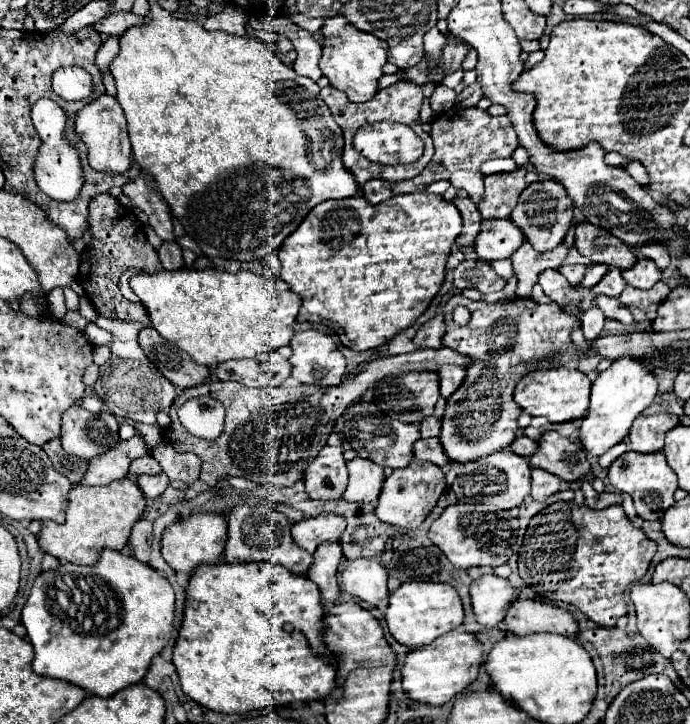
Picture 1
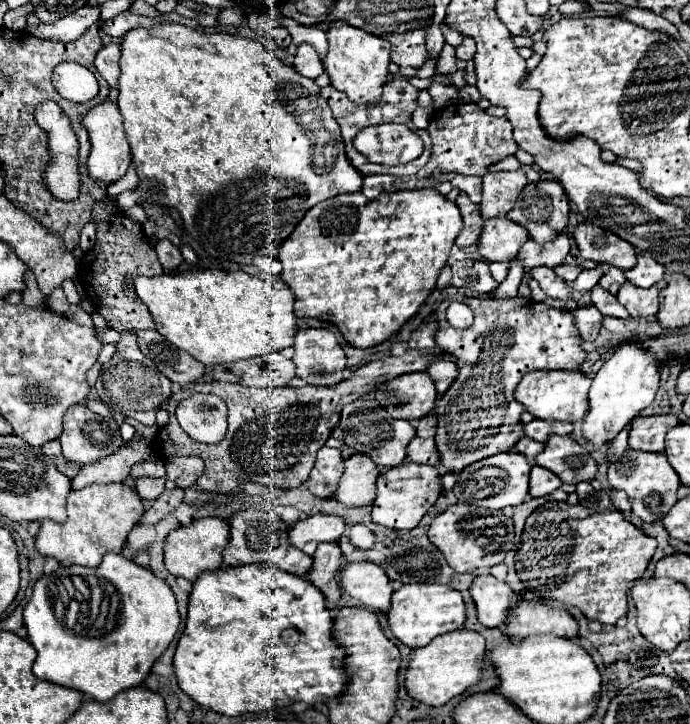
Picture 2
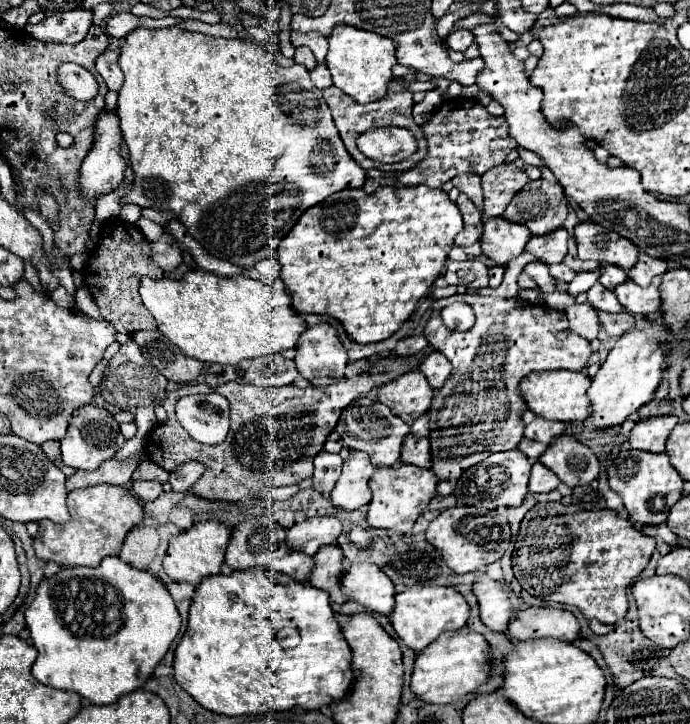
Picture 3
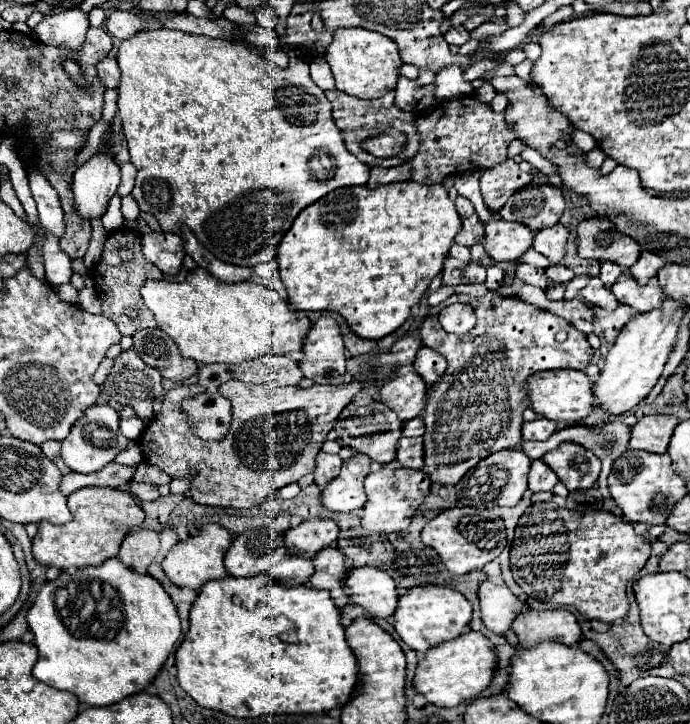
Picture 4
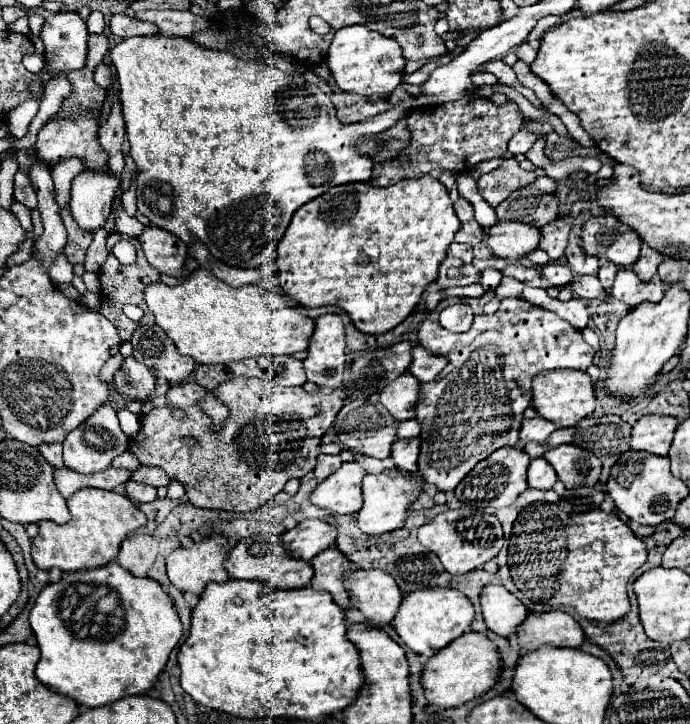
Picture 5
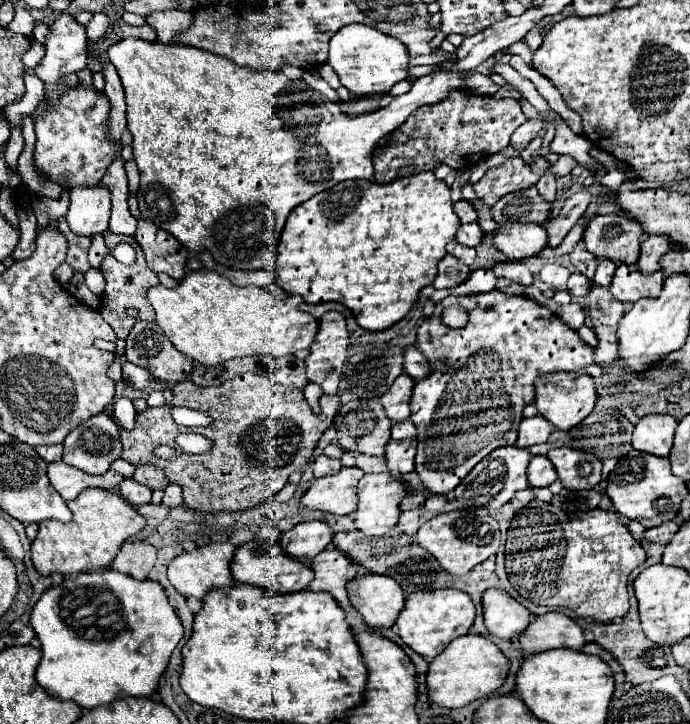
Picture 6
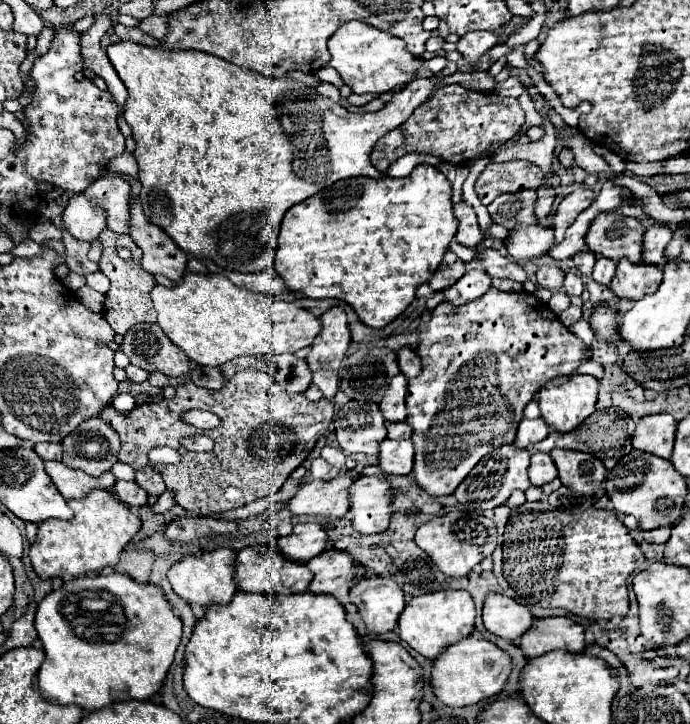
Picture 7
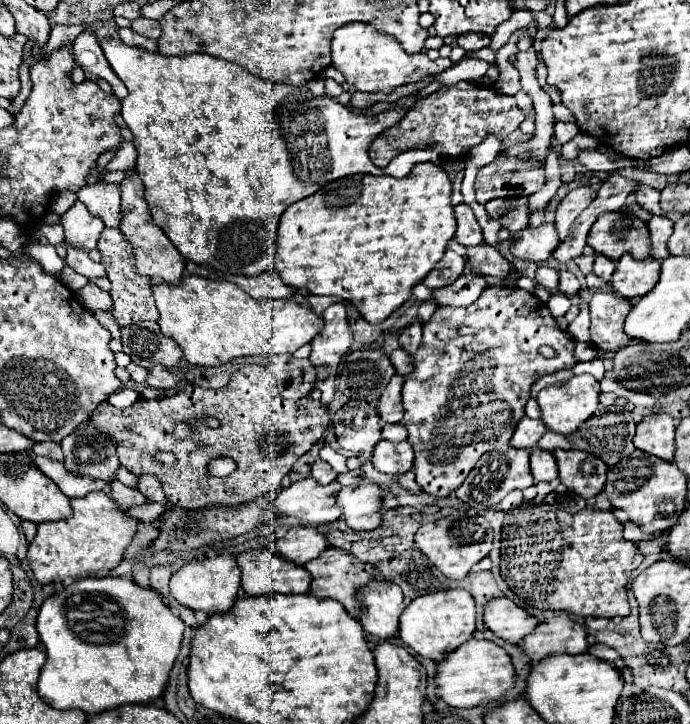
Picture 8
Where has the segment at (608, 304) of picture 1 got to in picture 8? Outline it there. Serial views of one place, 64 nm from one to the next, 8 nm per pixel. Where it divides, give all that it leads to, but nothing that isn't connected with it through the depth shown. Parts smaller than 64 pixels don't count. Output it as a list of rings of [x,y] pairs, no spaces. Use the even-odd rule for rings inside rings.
[[[560,272],[560,286],[558,290],[566,296],[574,296],[580,292],[580,282],[572,272]]]

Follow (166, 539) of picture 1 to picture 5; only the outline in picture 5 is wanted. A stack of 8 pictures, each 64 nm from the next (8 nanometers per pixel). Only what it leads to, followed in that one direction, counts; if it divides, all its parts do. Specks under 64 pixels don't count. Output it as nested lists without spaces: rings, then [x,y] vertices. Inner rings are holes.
[[[210,534],[210,538],[204,538],[200,542],[194,542],[190,548],[176,548],[168,558],[166,558],[166,572],[170,582],[182,590],[182,592],[192,592],[192,594],[202,594],[208,582],[228,582],[230,576],[224,568],[224,560],[230,554],[230,546],[222,544],[228,542],[226,536],[222,534]]]

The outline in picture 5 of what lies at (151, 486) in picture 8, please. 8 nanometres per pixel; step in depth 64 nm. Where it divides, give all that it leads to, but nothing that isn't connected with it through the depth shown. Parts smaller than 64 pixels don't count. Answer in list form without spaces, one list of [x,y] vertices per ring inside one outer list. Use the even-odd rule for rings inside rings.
[[[140,466],[132,474],[132,480],[142,482],[142,484],[150,484],[150,486],[156,486],[156,488],[170,484],[170,478],[166,476],[166,472],[162,468],[156,468],[156,466]]]

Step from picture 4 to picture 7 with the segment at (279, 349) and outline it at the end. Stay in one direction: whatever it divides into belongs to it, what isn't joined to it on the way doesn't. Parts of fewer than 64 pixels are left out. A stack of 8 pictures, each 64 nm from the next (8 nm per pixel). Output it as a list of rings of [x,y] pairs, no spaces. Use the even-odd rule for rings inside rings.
[[[186,272],[184,278],[174,286],[166,288],[156,284],[150,290],[154,310],[158,312],[158,324],[164,334],[186,352],[186,356],[202,366],[220,366],[236,356],[246,354],[286,354],[298,352],[304,346],[310,346],[316,334],[320,332],[320,320],[304,308],[290,306],[284,300],[274,296],[264,296],[252,290],[242,290],[234,286],[226,276],[220,274],[194,274]]]

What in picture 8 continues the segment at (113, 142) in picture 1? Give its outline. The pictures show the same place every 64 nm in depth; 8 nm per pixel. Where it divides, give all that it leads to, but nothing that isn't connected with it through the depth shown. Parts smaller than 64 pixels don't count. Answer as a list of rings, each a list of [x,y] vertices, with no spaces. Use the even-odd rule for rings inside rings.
[[[76,200],[76,204],[60,216],[60,224],[64,226],[66,242],[86,250],[96,248],[98,236],[104,230],[104,222],[100,218],[94,218],[80,200]]]

